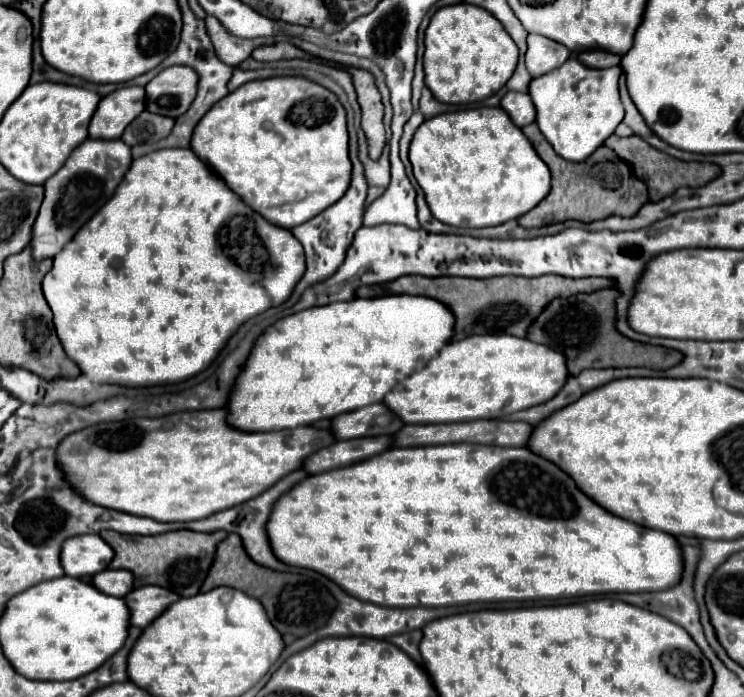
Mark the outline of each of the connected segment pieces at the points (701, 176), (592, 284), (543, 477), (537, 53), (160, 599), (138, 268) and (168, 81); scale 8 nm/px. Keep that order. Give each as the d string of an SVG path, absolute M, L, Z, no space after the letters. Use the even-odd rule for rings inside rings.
M612 134L604 144L608 148L612 148L624 162L628 162L632 166L636 178L640 178L648 186L652 202L658 202L658 200L674 194L682 186L700 188L700 186L704 186L704 184L708 184L708 182L712 182L714 178L720 176L720 166L708 164L708 162L682 162L682 160L676 160L676 158L664 154L664 152L658 152L648 142L644 142L640 136L618 138L618 136Z
M400 276L388 284L378 286L380 294L416 294L440 300L456 316L454 340L472 334L516 334L526 336L536 316L554 300L568 298L574 294L590 294L596 290L612 288L614 282L608 278L564 278L564 276L538 276L538 278L426 278L426 276Z
M444 444L444 446L416 446L416 448L392 448L386 450L384 454L378 454L376 458L368 458L364 462L356 462L352 466L340 468L340 470L332 470L332 472L324 472L324 474L314 474L308 476L306 480L302 480L298 486L294 486L290 492L284 494L284 498L280 498L280 502L276 502L276 510L272 510L272 522L268 522L268 532L272 534L272 546L276 546L276 554L280 554L280 560L290 564L290 566L300 566L300 568L310 568L316 570L324 576L328 576L330 580L334 580L340 588L348 590L348 594L360 598L360 600L368 600L368 602L376 602L378 606L458 606L458 604L472 604L472 602L500 602L500 600L540 600L540 598L568 598L568 596L586 596L586 594L607 594L617 592L656 592L656 590L668 590L672 586L676 586L682 578L682 570L684 570L684 556L682 556L682 546L676 542L676 538L672 534L664 534L660 530L652 530L640 524L634 524L630 520L624 520L612 512L608 512L606 508L602 508L600 504L596 504L592 498L588 498L578 486L576 482L564 472L560 470L554 462L534 454L530 448L500 448L500 446L480 446L480 444Z
M528 34L528 52L526 52L526 66L532 78L548 74L560 68L570 58L570 50L544 38L540 34Z
M142 586L132 590L132 594L126 594L126 604L132 610L130 624L146 628L150 626L164 610L168 610L170 604L180 600L180 596L172 590L166 590L162 586Z
M166 148L136 158L132 162L128 174L122 178L120 186L116 188L116 194L110 198L108 204L104 204L104 210L100 210L100 214L94 214L92 222L88 222L88 226L84 226L84 230L76 234L70 246L64 248L54 258L52 270L44 276L42 290L54 314L52 322L62 342L62 348L66 350L68 358L76 362L80 372L90 376L92 382L96 384L120 384L128 388L140 388L140 386L178 384L206 370L212 364L212 360L220 354L224 344L236 334L236 330L248 318L258 316L260 312L286 302L296 282L302 278L302 274L304 274L304 250L300 242L296 242L290 230L274 226L266 222L260 214L252 212L236 194L228 190L224 180L220 180L190 148L188 150Z
M186 66L162 70L146 84L146 110L152 114L178 118L196 96L198 74Z

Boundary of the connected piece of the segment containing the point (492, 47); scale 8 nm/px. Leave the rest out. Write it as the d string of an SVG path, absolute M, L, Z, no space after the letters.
M454 4L440 8L426 28L424 74L426 86L444 104L474 104L494 96L514 74L518 46L508 38L504 26L484 8Z

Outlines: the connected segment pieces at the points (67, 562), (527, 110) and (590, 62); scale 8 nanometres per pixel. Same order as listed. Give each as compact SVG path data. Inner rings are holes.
M98 534L72 536L62 546L62 568L72 578L90 578L108 568L114 550Z
M508 92L500 106L504 108L504 112L512 118L512 122L518 126L518 128L524 128L528 124L534 122L536 118L536 112L534 112L534 104L532 104L532 98L530 94L522 94L522 92Z
M602 50L582 52L576 58L584 66L588 66L588 68L610 68L610 66L618 66L620 64L620 56L616 56L616 54L604 54Z

